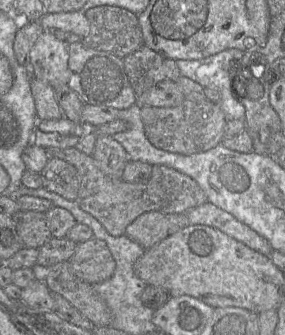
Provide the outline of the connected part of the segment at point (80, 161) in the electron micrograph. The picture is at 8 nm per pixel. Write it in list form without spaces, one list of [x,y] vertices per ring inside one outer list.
[[[75,146],[65,149],[46,149],[50,157],[60,158],[72,164],[80,179],[75,202],[85,212],[96,218],[112,236],[125,234],[127,226],[145,212],[159,211],[166,214],[186,213],[207,202],[204,191],[190,176],[164,165],[153,165],[151,177],[144,183],[131,183],[106,175],[91,155]]]

